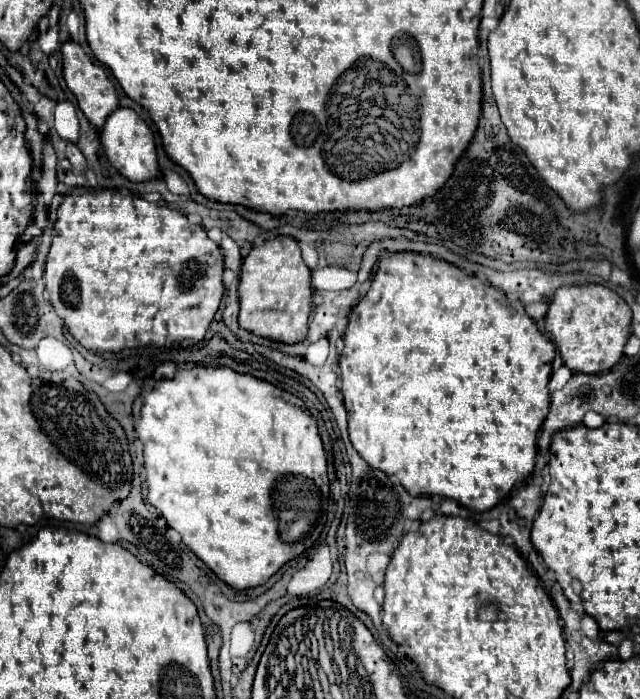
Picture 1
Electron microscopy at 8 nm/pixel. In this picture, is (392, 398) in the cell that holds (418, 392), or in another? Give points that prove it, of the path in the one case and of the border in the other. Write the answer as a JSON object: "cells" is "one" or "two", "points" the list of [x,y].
{"cells":"one","points":[[404,395]]}

